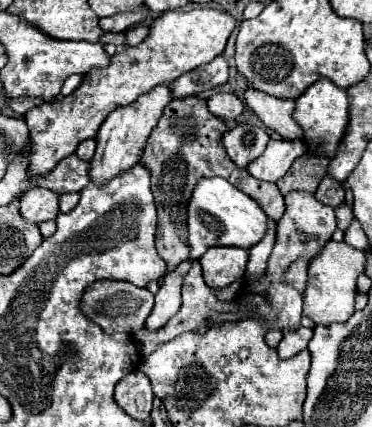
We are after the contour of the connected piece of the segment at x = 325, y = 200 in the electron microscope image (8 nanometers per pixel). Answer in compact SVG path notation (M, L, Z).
M324 176L322 180L320 180L320 186L318 186L318 190L316 190L316 198L322 202L322 204L328 204L328 206L332 206L332 208L338 208L342 202L344 202L344 186L342 186L342 182L336 182L332 176Z

